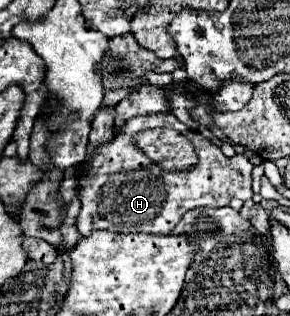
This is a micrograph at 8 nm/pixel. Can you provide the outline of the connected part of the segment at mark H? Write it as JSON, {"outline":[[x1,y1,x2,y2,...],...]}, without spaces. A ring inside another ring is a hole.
{"outline":[[158,113,158,115,146,115,146,117,134,117,126,121,122,131,106,145,102,145,94,159,88,163,88,167,80,167,80,199,82,199,82,211,78,215,78,231,82,237,92,235,94,231,108,229,118,233,170,233,182,215,190,209,198,207,226,207,232,199,248,201,252,199,252,169,254,165,244,155,234,155,228,159,216,145,212,145,208,139,204,139,200,133,186,129,172,113],[150,127,174,127,186,135,192,145,196,147,196,155,200,163,192,171,164,171,158,165,154,165,134,143,132,137,140,131,146,131]]}

